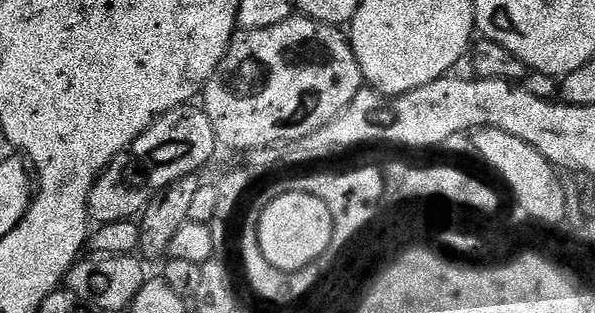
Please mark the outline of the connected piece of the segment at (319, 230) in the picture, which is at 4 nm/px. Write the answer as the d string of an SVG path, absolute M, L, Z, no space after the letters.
M279 193L275 200L267 203L265 213L261 213L258 221L259 248L265 253L267 260L277 269L282 271L299 271L311 262L319 259L329 249L330 238L333 237L334 219L325 205L317 197L309 193Z

